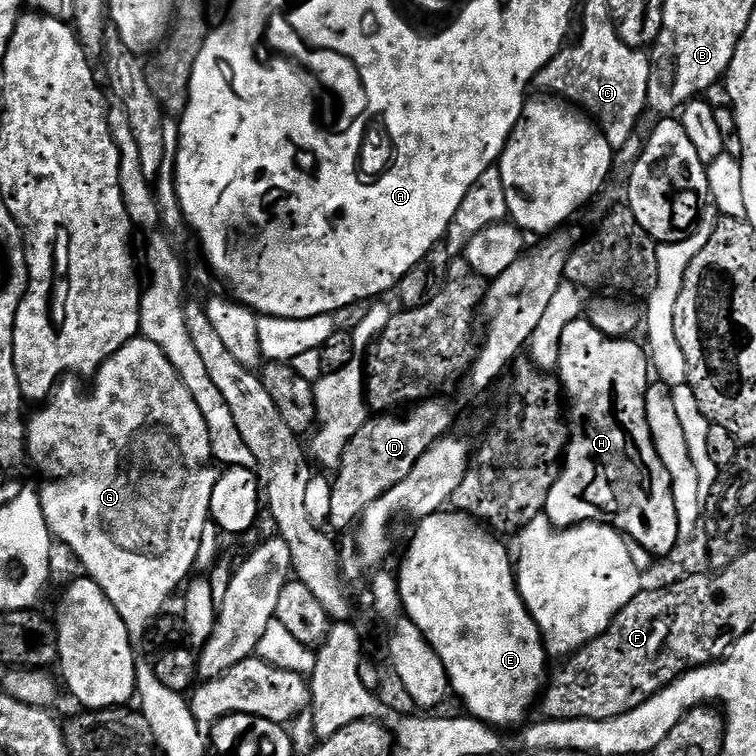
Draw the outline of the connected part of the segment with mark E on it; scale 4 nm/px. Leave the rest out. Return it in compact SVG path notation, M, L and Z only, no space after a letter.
M441 510L423 517L417 524L420 525L417 526L416 534L408 546L408 554L405 556L404 561L401 562L400 568L398 567L400 597L404 602L403 615L407 619L412 620L414 626L418 626L418 630L422 630L422 634L430 642L430 646L438 654L438 658L442 658L442 666L446 666L446 674L448 675L451 691L455 695L456 692L460 695L461 702L468 707L465 708L467 715L475 716L477 720L491 724L497 730L512 728L515 724L520 723L520 725L523 725L529 719L529 717L527 718L528 711L535 704L537 707L538 701L541 699L546 687L546 681L550 676L550 667L548 668L550 657L548 649L544 646L544 635L540 633L540 628L534 622L530 610L526 610L524 599L516 585L513 557L511 555L508 557L508 548L500 541L503 539L499 535L489 531L475 516L468 516L464 512Z

